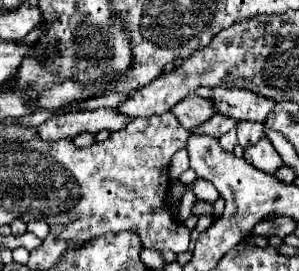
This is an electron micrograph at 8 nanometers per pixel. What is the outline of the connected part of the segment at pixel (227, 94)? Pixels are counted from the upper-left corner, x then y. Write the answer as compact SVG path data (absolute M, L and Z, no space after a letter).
M214 89L212 101L216 101L216 109L222 115L244 121L260 121L264 123L276 101L260 97L256 93L248 93L246 89Z

